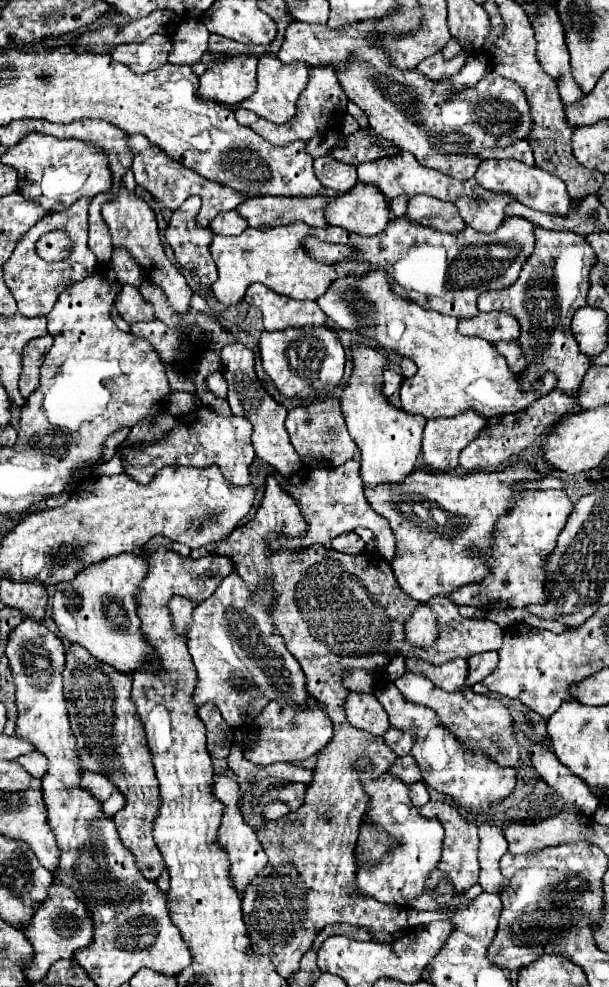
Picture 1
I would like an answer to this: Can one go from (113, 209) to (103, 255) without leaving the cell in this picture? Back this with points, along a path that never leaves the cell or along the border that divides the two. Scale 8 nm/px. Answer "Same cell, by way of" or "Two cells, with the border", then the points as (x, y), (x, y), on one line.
Two cells, with the border (113, 247), (111, 234), (108, 225), (102, 218), (101, 209), (102, 204), (113, 198), (116, 188)

